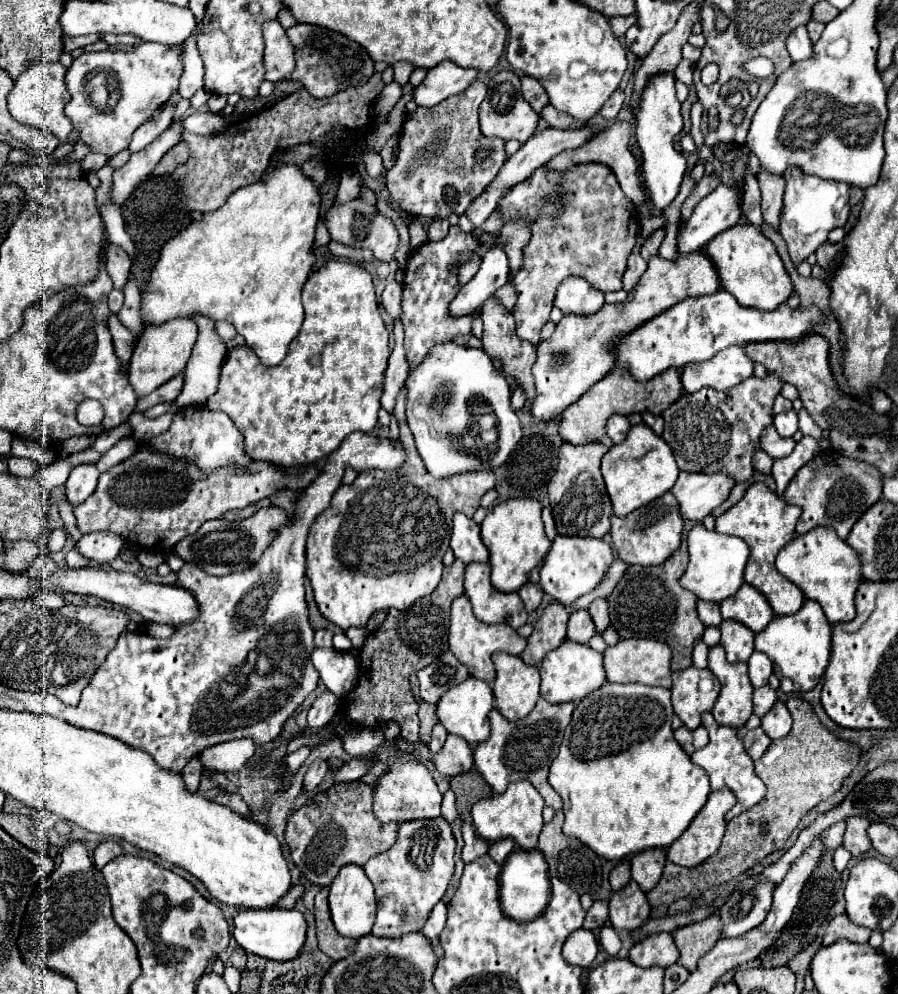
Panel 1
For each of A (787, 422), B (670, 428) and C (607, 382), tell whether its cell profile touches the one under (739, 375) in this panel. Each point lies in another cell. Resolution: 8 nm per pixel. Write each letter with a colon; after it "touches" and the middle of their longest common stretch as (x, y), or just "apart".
A: apart
B: touches (717, 389)
C: touches (680, 380)

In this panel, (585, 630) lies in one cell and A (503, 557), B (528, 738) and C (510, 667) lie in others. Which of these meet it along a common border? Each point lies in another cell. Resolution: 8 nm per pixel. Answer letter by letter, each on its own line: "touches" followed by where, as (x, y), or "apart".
A: apart
B: apart
C: apart

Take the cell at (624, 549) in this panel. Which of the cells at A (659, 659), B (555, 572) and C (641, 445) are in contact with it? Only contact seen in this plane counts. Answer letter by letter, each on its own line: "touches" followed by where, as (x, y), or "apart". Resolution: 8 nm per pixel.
A: apart
B: touches (612, 547)
C: touches (641, 506)

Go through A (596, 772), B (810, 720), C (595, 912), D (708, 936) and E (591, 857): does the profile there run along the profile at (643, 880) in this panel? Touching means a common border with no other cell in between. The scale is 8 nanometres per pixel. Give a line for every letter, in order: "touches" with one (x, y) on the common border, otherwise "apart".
A: touches (647, 849)
B: touches (659, 878)
C: apart
D: apart
E: apart

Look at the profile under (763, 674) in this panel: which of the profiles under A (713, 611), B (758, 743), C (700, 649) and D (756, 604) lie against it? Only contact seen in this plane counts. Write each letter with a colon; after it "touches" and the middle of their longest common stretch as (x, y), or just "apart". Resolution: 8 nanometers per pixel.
A: apart
B: apart
C: apart
D: apart

